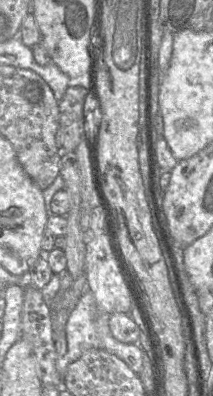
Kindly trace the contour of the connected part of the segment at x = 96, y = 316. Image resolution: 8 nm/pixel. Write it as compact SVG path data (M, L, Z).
M86 281L86 291L70 313L65 326L70 363L78 360L87 350L103 349L120 358L138 375L143 367L143 350L139 345L126 344L116 340L110 331L109 316L106 313L101 313L97 308L92 292L87 289Z

